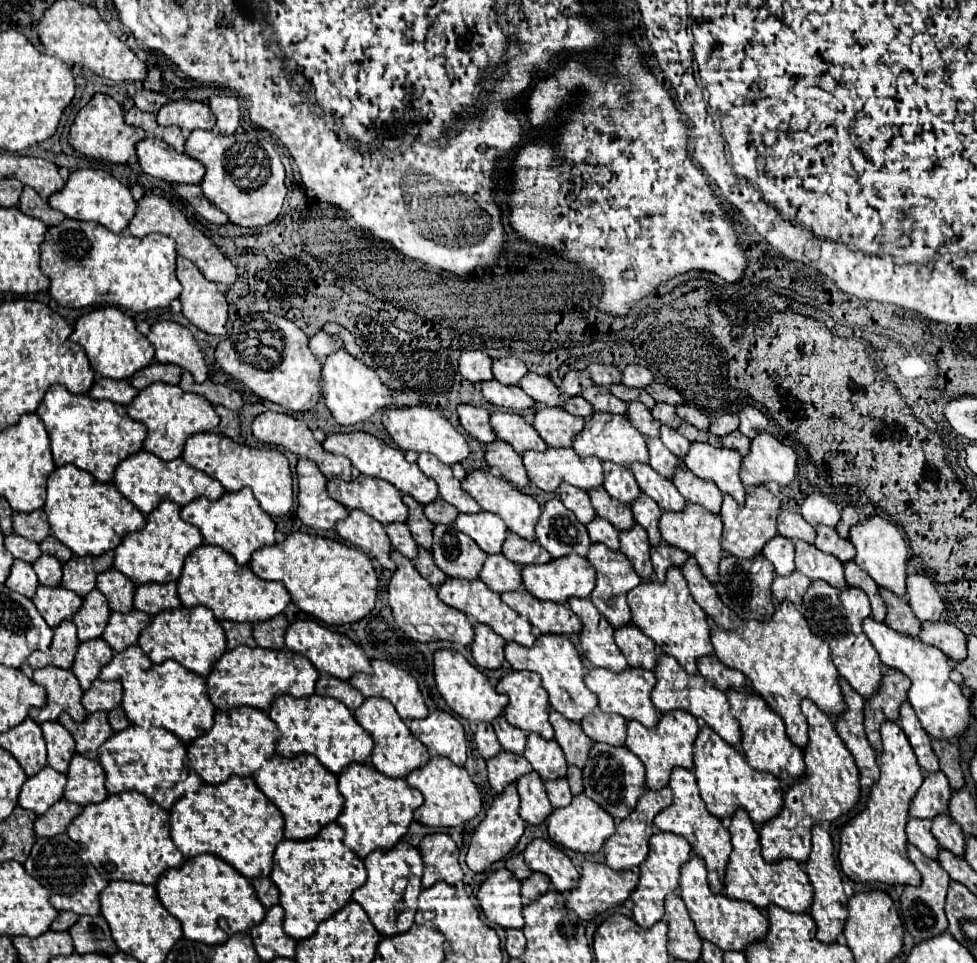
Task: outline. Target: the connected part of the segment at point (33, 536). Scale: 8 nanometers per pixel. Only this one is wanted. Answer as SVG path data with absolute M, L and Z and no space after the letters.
M42 509L38 511L30 511L30 513L14 513L12 519L14 525L14 533L40 543L42 539L46 539L50 535L50 525L46 519L46 513Z

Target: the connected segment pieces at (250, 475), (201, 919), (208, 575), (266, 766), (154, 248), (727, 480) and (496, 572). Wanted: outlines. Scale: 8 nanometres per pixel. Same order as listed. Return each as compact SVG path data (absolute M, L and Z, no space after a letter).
M198 433L186 441L182 459L190 467L218 479L226 491L240 491L242 487L250 487L256 501L272 517L286 515L292 507L292 473L288 459L278 449L254 449L220 433Z
M210 853L188 859L178 869L166 869L156 883L156 891L162 905L182 923L184 937L206 945L220 945L230 935L248 931L252 925L258 925L266 913L250 881Z
M206 543L196 547L184 559L184 569L178 579L178 597L184 607L202 605L210 609L218 621L230 619L244 623L266 621L282 613L290 603L290 593L282 583L258 579L258 575L254 575L248 565L236 565L230 553Z
M272 755L254 771L254 781L262 793L280 809L284 817L284 837L286 839L312 839L322 827L336 821L342 811L344 799L338 791L336 775L326 771L314 755L296 755L294 759L282 759L282 755Z
M64 219L48 227L40 245L40 269L50 279L50 297L62 307L72 309L116 305L130 311L148 311L168 307L182 291L174 273L174 239L160 233L138 239L128 233L112 233L90 221Z
M694 441L690 443L690 451L686 453L684 463L696 477L714 481L720 491L732 495L738 503L744 503L746 491L738 477L740 459L742 455L738 455L738 451Z
M498 553L498 555L486 557L486 563L482 565L482 571L480 571L480 579L496 593L516 591L522 587L520 571L522 567L518 567L518 563L510 563L510 559Z

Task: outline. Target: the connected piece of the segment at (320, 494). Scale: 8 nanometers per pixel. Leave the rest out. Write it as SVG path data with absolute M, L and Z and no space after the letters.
M298 459L298 519L312 529L332 529L336 521L346 519L350 509L342 507L326 493L326 479L320 469L308 461Z

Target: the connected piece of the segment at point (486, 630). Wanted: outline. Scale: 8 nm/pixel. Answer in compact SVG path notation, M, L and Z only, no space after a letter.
M482 623L476 625L474 639L470 643L474 661L486 669L498 669L504 661L504 647L502 647L504 643L506 641L500 635L494 635L490 627L482 627Z

